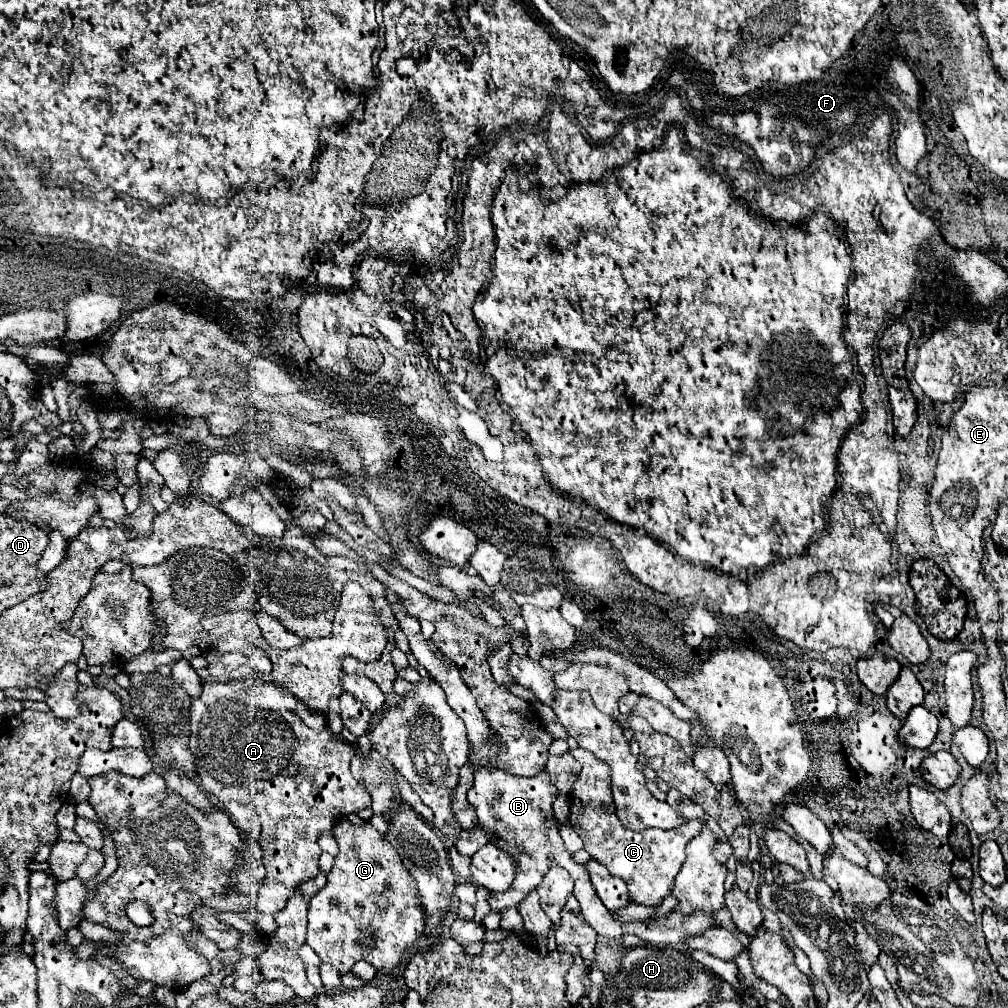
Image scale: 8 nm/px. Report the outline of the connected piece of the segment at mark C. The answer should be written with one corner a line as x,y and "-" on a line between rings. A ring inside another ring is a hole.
583,748
569,750
569,754
581,764
581,772
571,792
569,822
579,834
579,838
583,840
585,850
591,854
591,858
601,862
613,876
619,876
627,882
633,902
645,906
661,904
663,898
671,892
673,880
681,870
687,842
703,830
705,820
701,818
683,820
677,828
671,830
649,828
645,832
633,832
625,828
615,814
609,764
595,758
591,752
585,752

